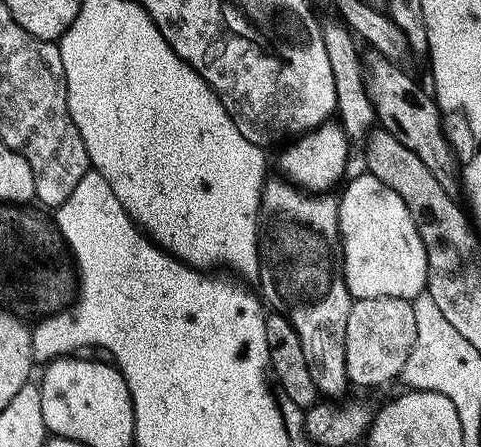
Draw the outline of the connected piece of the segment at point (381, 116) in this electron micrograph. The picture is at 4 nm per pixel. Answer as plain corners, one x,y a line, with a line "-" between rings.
375,58
375,63
365,68
366,92
374,106
374,114
381,130
392,133
396,141
408,145
428,169
432,169
432,177
444,185
444,189
452,196
460,191
460,164
452,145
442,127
442,114
433,94
426,93
422,99
422,87
406,71
401,71
397,62
385,58

